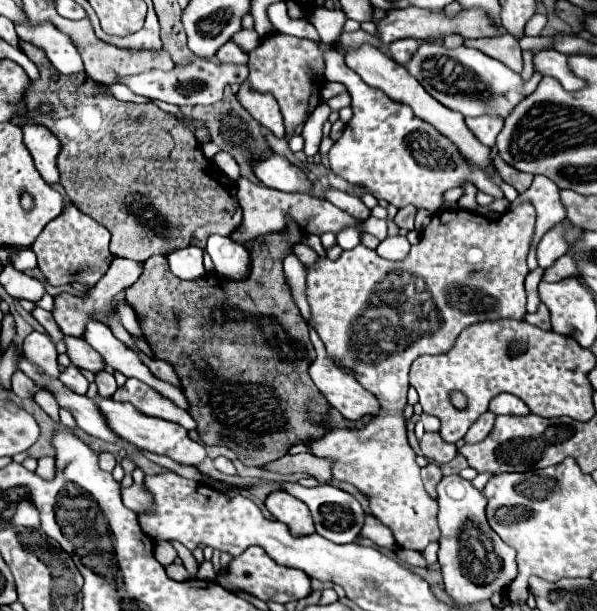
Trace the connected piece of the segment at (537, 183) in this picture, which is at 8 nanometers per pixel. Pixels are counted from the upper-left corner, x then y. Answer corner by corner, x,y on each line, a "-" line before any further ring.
535,177
533,185
527,189
527,193
519,195
511,205
519,205
523,201
531,201
537,209
535,235
533,235
533,243
531,243
529,257
527,257
529,267
535,269
537,267
537,259
535,259
537,243
549,229
553,229
557,223
561,223
565,219
565,209
559,201
559,187
555,187
547,177

